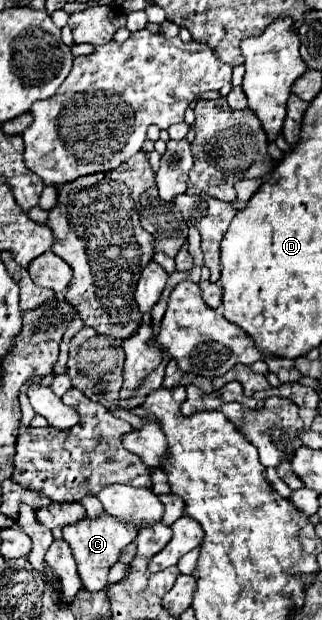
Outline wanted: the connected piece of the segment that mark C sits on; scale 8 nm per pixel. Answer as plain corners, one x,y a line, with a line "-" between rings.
105,513
97,519
85,517
73,525
65,525
63,537
69,543
73,557
77,561
79,575
83,579
83,589
101,591
101,589
109,587
109,579
107,579
109,569
119,561
121,551
137,537
137,529
131,529
131,525
119,525
119,521
115,521
115,517
107,517
107,513

